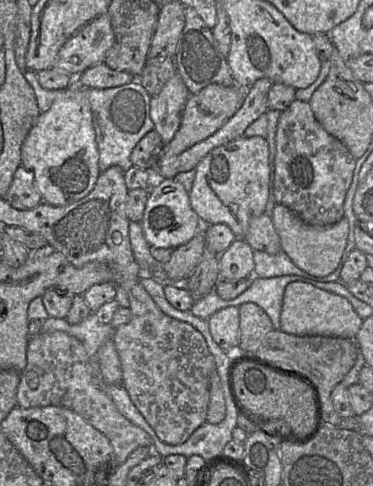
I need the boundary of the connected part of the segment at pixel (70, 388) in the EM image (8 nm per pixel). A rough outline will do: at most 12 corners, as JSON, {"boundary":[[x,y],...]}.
{"boundary":[[63,331],[30,337],[17,406],[71,409],[118,464],[150,435],[94,383]]}

